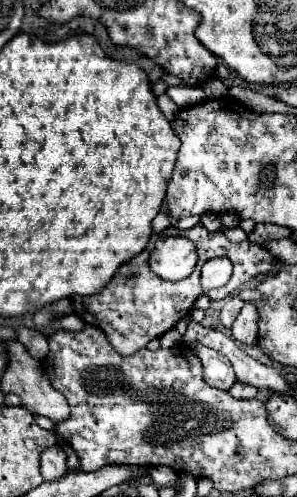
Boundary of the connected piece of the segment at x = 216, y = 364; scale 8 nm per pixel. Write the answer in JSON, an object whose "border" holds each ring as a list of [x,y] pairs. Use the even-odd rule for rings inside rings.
{"border":[[[191,343],[191,349],[203,361],[203,379],[211,387],[229,391],[231,385],[235,383],[235,373],[233,373],[231,363],[227,363],[227,359],[219,355],[219,351],[211,351],[209,347],[199,347],[197,343]]]}

